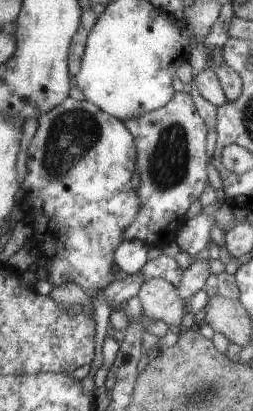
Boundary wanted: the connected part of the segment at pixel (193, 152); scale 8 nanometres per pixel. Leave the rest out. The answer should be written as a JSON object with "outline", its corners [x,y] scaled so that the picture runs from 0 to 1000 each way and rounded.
{"outline":[[[688,224],[688,236],[656,248],[636,263],[565,275],[490,294],[526,326],[526,341],[542,350],[542,421],[553,433],[545,455],[545,484],[565,499],[561,513],[530,530],[522,545],[490,562],[490,582],[545,584],[585,601],[585,591],[632,591],[640,603],[688,582],[688,567],[711,543],[727,545],[727,518],[767,494],[798,460],[814,455],[814,358],[806,358],[806,333],[814,333],[814,304],[775,275],[775,260],[759,251],[759,236],[735,224]]]}

